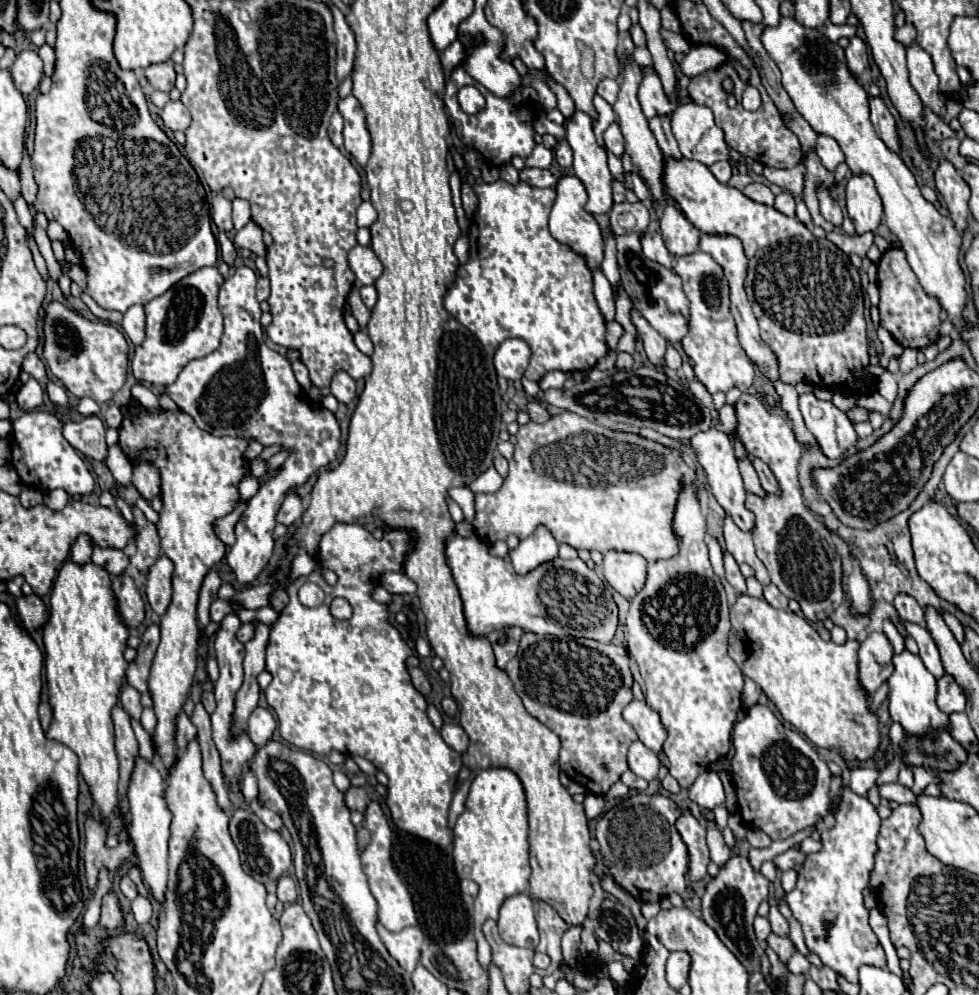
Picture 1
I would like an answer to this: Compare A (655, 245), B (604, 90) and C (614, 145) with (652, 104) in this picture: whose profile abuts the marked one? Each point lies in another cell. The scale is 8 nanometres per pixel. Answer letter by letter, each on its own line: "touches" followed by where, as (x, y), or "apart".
A: apart
B: apart
C: apart

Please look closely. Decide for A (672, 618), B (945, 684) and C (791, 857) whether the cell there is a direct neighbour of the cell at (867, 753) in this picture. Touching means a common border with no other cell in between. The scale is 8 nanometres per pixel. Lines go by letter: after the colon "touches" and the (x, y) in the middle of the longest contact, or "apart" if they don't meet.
A: touches (728, 644)
B: apart
C: apart

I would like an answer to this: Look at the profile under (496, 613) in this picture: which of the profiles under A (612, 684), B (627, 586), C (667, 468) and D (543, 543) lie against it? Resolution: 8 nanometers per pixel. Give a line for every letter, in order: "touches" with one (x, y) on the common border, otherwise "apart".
A: touches (569, 636)
B: touches (605, 583)
C: touches (482, 540)
D: touches (532, 568)

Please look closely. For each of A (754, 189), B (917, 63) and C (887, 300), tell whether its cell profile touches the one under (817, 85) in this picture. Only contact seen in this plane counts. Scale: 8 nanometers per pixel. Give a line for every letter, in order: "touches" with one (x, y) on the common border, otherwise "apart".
A: apart
B: apart
C: touches (919, 280)

